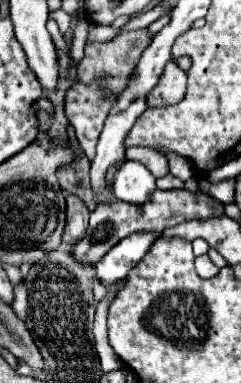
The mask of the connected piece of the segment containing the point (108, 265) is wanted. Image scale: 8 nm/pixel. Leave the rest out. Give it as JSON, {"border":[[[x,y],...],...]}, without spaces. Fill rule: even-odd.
{"border":[[[136,232],[124,240],[120,240],[98,264],[96,264],[96,280],[104,286],[112,286],[114,282],[128,276],[128,272],[150,252],[152,244],[162,236],[162,232]]]}

